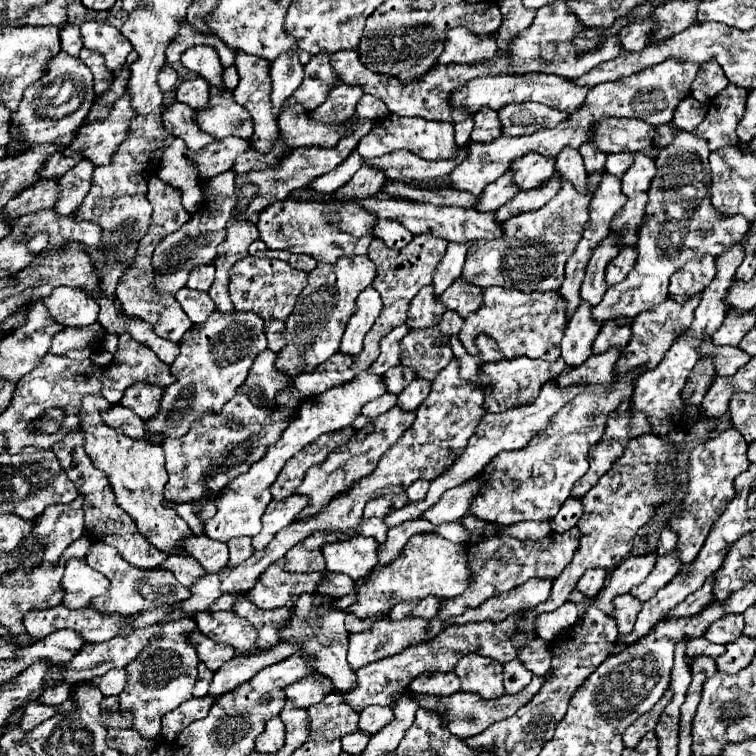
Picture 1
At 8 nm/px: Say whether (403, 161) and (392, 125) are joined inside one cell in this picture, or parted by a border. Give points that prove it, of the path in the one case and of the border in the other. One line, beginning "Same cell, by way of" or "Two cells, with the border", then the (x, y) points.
Two cells, with the border (361, 157), (381, 157), (389, 155), (391, 152), (405, 149), (406, 151), (414, 152), (417, 156), (428, 161), (443, 160)

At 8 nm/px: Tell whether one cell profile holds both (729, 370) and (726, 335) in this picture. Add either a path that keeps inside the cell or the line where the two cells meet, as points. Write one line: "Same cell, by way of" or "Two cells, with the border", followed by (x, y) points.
Two cells, with the border (711, 337), (713, 344), (717, 345), (718, 347), (739, 347)

